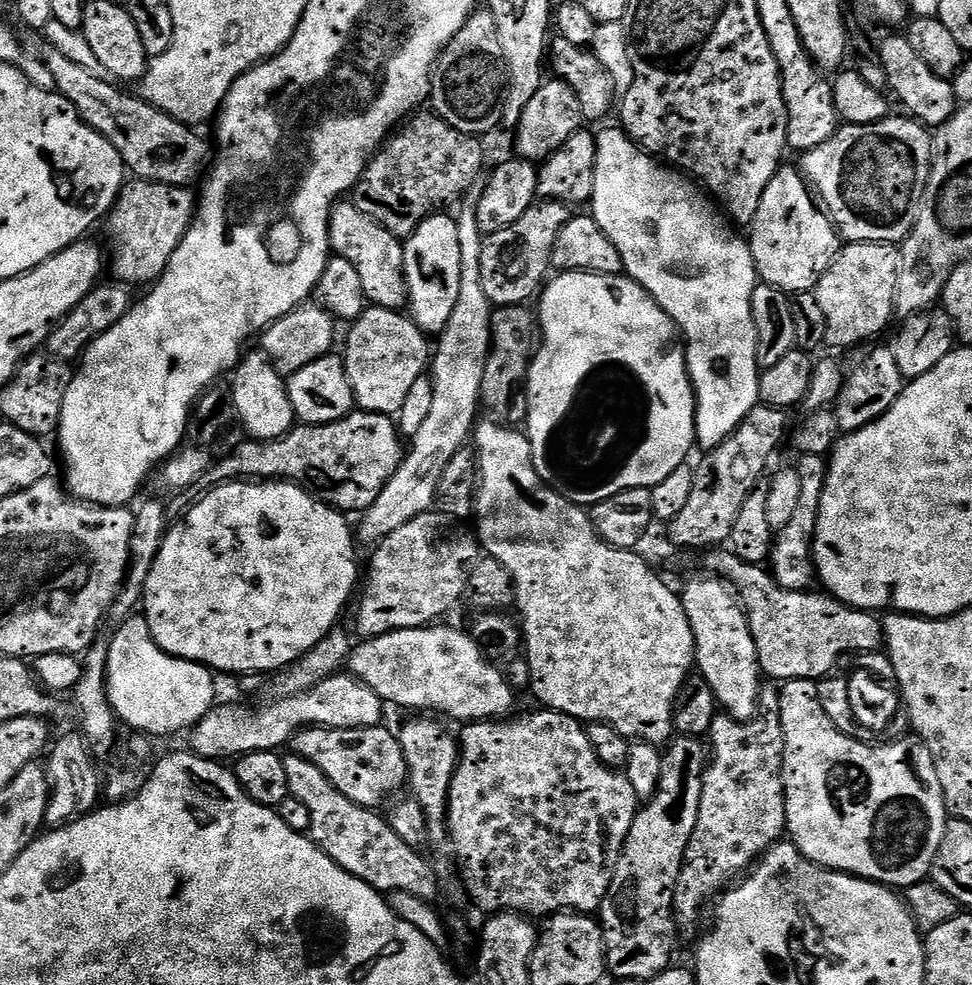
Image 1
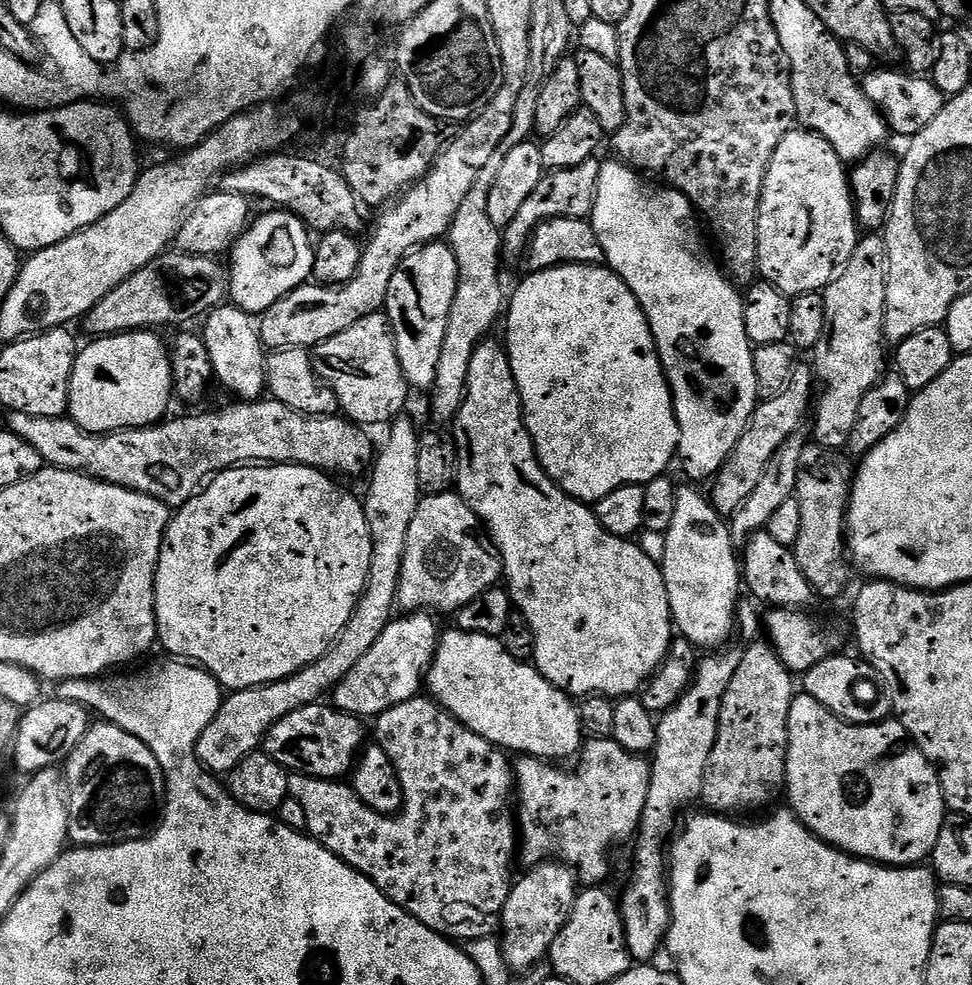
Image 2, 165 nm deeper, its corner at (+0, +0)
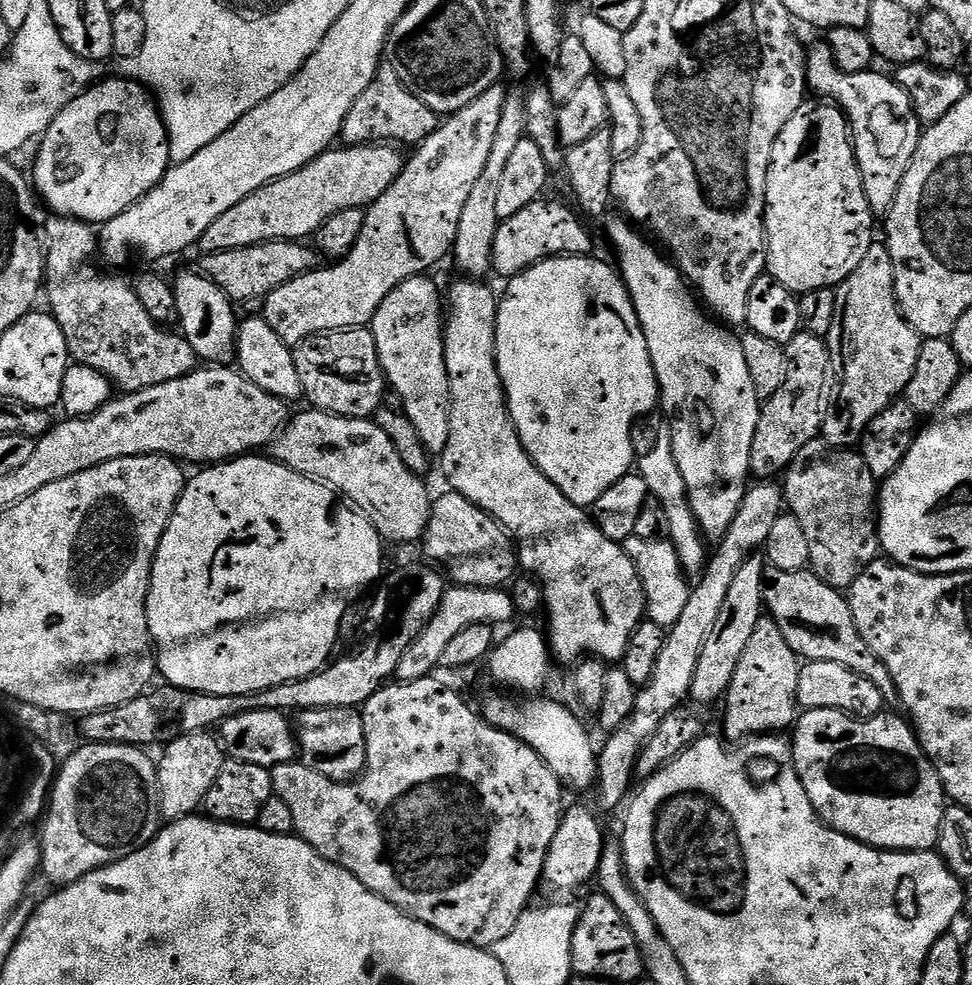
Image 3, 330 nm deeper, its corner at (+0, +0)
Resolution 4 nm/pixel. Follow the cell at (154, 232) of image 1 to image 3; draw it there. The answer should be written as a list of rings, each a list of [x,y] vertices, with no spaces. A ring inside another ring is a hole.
[[[373,142],[359,146],[336,146],[323,152],[314,162],[294,170],[294,174],[283,176],[277,180],[271,180],[266,186],[254,190],[250,198],[242,198],[238,206],[230,206],[222,218],[210,222],[206,234],[202,234],[198,245],[201,253],[221,252],[222,250],[238,250],[242,246],[254,246],[265,244],[271,240],[298,240],[307,241],[315,237],[317,230],[324,225],[326,218],[338,214],[342,210],[354,210],[355,208],[368,209],[398,178],[398,174],[404,168],[406,160],[399,156],[395,147],[384,142]]]

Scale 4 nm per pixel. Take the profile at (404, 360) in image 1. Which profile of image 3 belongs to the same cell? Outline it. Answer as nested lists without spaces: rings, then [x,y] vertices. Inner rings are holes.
[[[371,327],[345,328],[342,332],[309,336],[304,343],[295,345],[294,355],[304,396],[313,409],[367,420],[375,417],[385,403],[386,381]]]

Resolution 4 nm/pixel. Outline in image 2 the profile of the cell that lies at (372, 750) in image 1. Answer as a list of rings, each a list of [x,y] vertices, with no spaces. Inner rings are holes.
[[[328,702],[302,706],[302,710],[294,710],[294,714],[286,714],[282,722],[274,722],[274,726],[270,726],[262,750],[289,773],[339,781],[355,768],[365,747],[364,724],[361,717],[341,712]]]

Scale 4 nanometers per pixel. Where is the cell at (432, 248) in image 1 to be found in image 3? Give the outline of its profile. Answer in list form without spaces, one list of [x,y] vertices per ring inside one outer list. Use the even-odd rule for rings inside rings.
[[[431,275],[415,276],[402,282],[390,294],[386,294],[386,302],[378,306],[370,325],[374,334],[374,342],[378,346],[378,358],[384,371],[387,387],[396,391],[401,400],[404,415],[414,422],[414,430],[418,430],[418,438],[430,454],[443,454],[446,442],[450,442],[450,378],[446,374],[446,354],[444,353],[444,325],[446,308],[442,303],[442,292],[436,289]]]

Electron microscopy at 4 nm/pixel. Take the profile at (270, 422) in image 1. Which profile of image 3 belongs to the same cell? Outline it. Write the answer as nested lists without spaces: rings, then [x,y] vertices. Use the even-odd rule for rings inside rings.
[[[199,271],[184,272],[174,280],[176,305],[178,306],[178,328],[194,354],[205,365],[228,366],[236,359],[236,329],[238,315],[234,301],[207,276]]]

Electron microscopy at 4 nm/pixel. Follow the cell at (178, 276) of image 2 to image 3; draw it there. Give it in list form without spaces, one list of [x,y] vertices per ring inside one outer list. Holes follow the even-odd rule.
[[[271,240],[265,244],[242,246],[238,250],[210,252],[203,257],[204,261],[198,268],[234,302],[263,301],[265,296],[278,290],[278,286],[286,286],[286,282],[305,276],[317,267],[317,249],[308,246],[298,240]]]

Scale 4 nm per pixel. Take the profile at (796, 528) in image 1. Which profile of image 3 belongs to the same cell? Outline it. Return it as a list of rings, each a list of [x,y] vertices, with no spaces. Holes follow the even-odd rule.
[[[813,442],[798,450],[794,462],[782,476],[786,508],[802,522],[806,542],[810,545],[810,571],[832,588],[846,590],[881,555],[878,523],[878,481],[870,474],[870,466],[859,451],[831,448],[823,442]]]

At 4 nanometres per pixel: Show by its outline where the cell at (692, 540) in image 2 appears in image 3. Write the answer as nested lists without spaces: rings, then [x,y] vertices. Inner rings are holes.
[[[661,426],[656,432],[656,441],[648,453],[641,455],[638,460],[638,474],[646,482],[648,495],[651,499],[662,502],[666,510],[666,518],[670,522],[668,539],[671,540],[674,550],[680,559],[680,565],[685,573],[703,573],[704,565],[708,562],[709,549],[704,549],[706,537],[700,531],[698,522],[694,518],[691,506],[688,505],[688,491],[686,482],[682,478],[682,470],[678,470],[678,462],[674,458],[674,446],[672,445],[672,430],[667,426]]]

